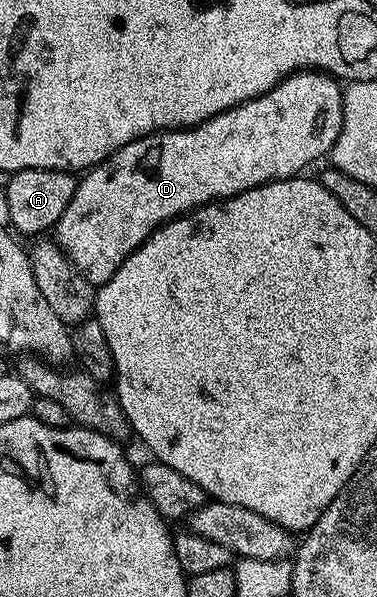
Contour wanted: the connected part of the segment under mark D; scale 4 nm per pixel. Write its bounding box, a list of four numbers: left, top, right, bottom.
[53,70,343,286]

